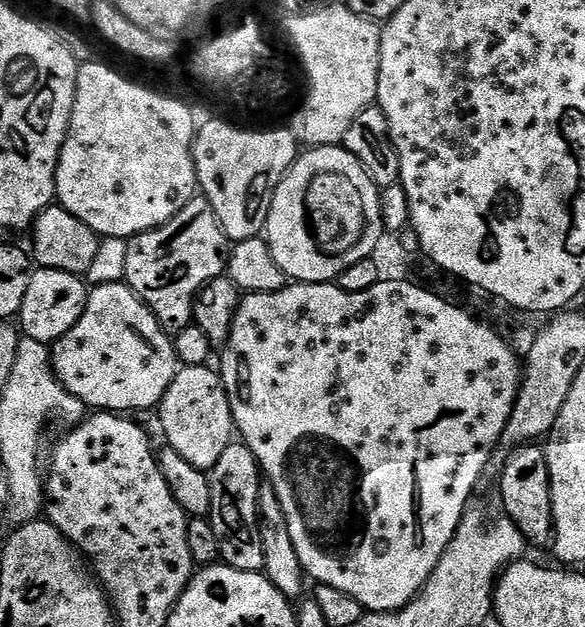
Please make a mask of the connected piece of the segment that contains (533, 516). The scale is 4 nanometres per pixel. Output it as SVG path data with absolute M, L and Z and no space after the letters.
M540 445L521 446L508 455L509 460L501 472L501 506L506 518L512 520L515 528L530 547L548 547L553 541L553 505L551 504L551 480Z

